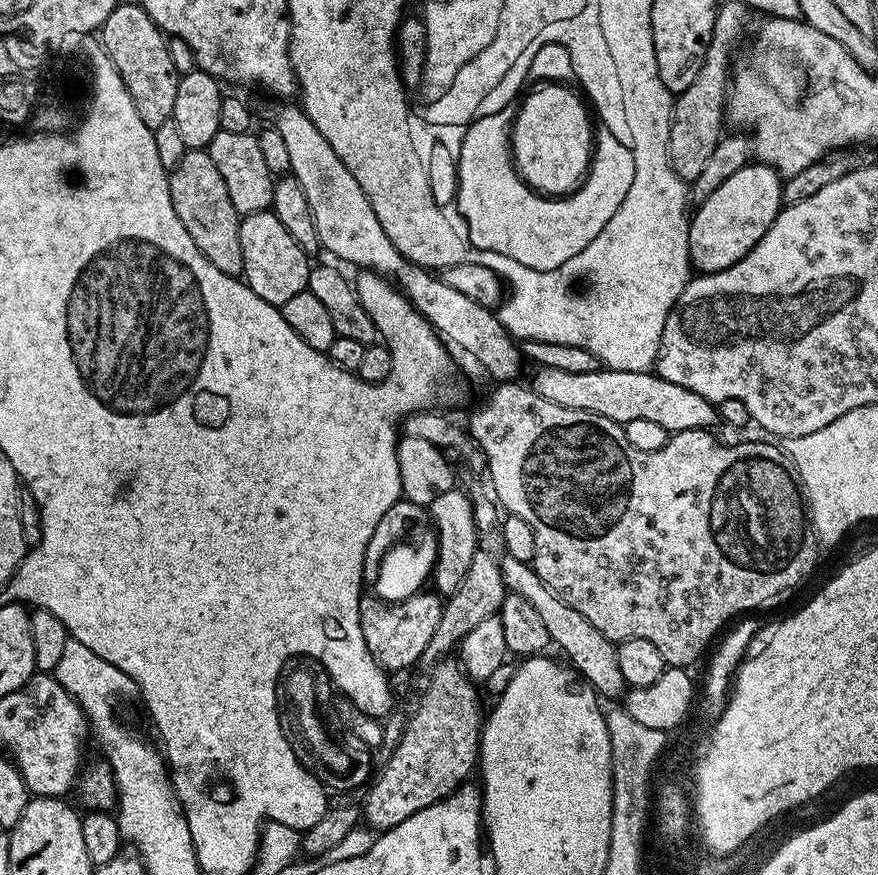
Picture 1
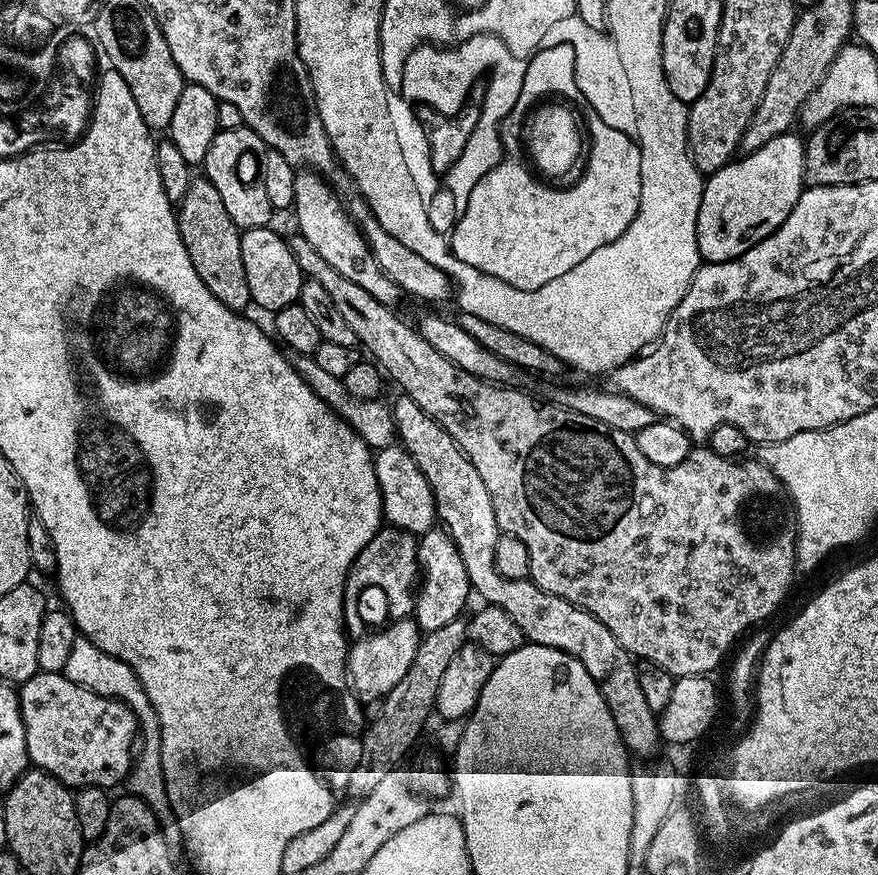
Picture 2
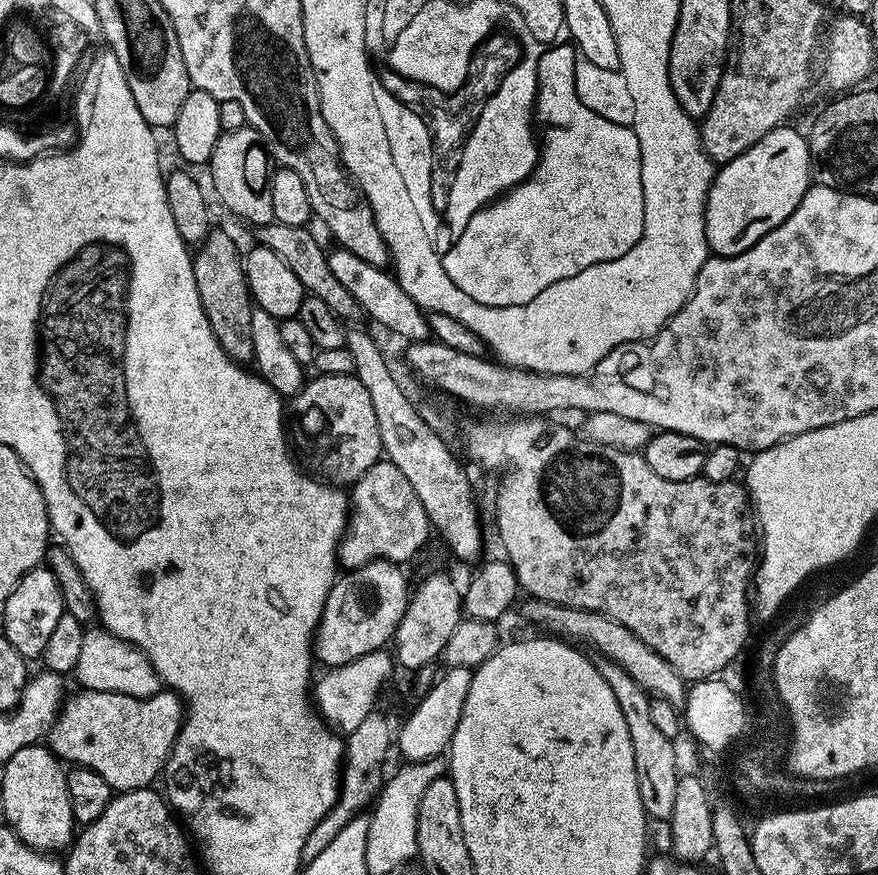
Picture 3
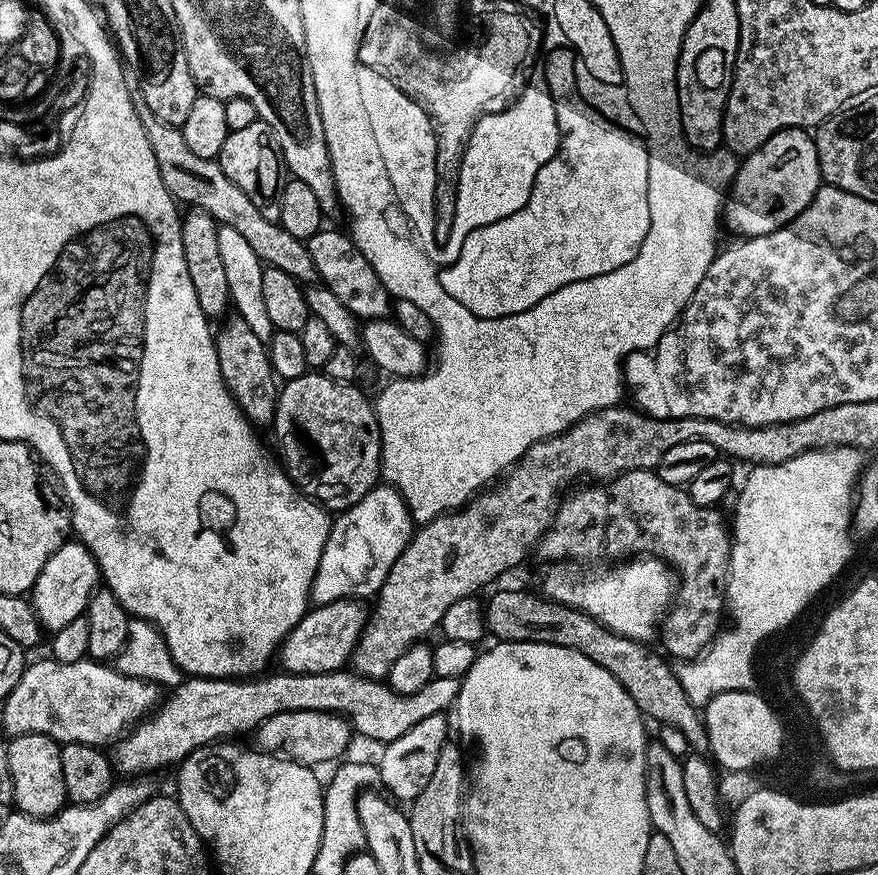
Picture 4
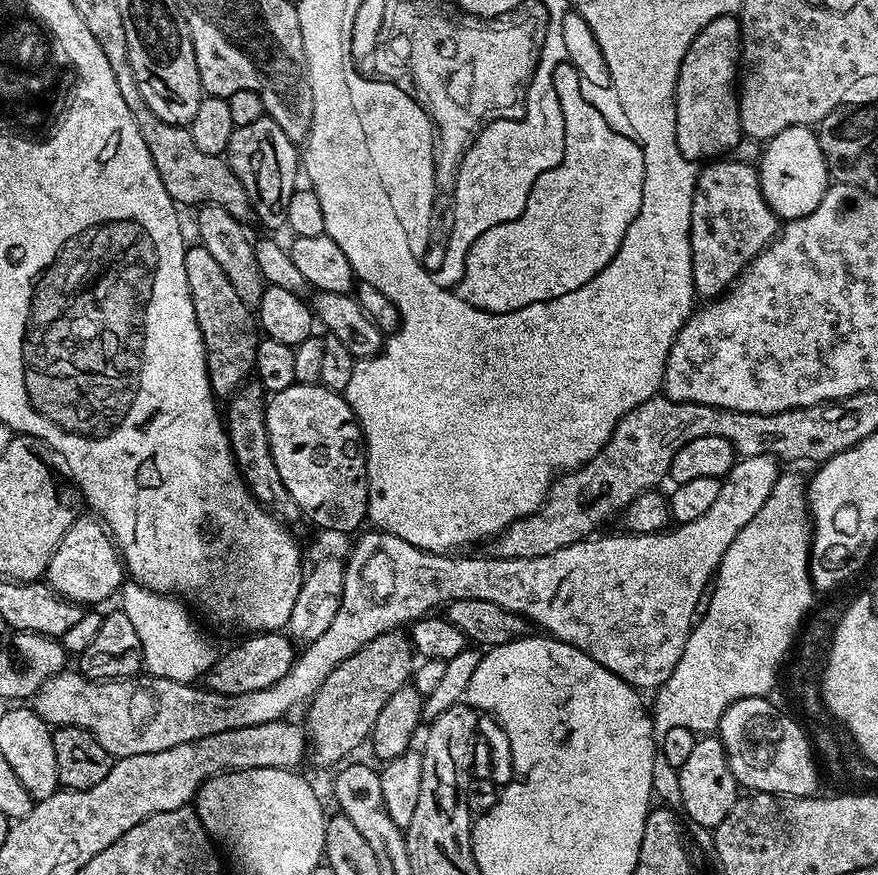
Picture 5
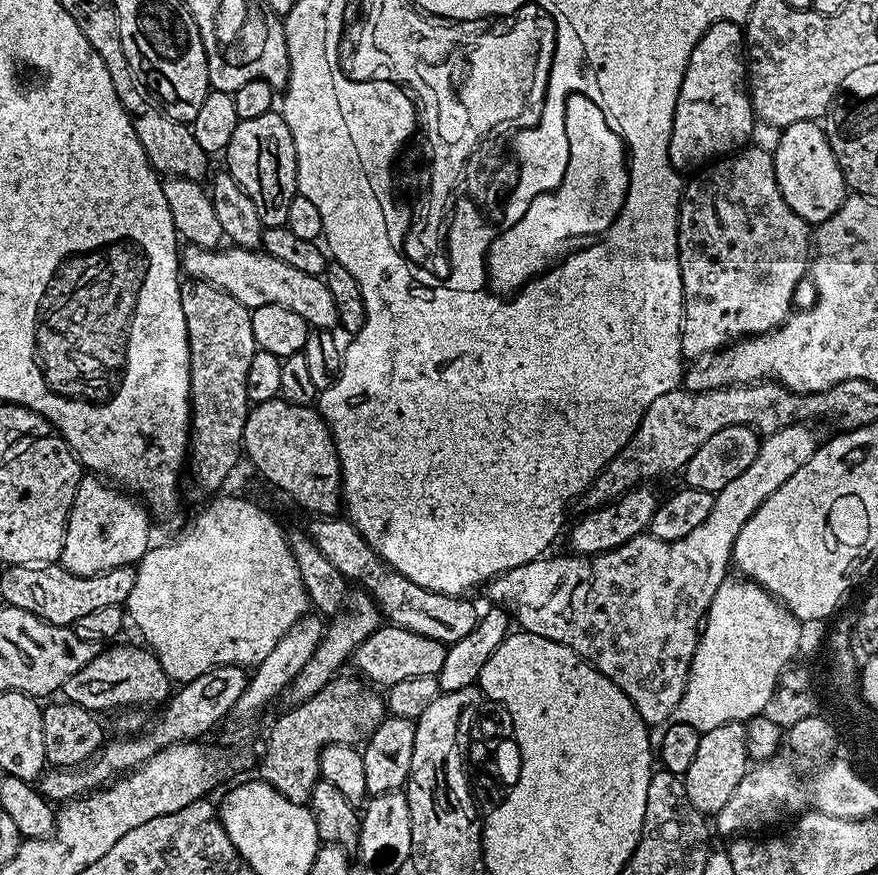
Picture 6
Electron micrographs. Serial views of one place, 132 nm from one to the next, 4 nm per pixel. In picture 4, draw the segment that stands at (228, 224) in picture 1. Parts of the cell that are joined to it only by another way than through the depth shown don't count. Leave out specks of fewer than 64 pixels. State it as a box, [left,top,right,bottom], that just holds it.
[214,315,278,426]

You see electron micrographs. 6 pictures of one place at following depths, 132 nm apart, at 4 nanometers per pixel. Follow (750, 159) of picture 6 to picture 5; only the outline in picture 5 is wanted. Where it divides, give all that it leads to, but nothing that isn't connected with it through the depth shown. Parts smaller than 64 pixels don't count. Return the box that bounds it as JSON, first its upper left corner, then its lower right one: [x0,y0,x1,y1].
[690,158,778,298]

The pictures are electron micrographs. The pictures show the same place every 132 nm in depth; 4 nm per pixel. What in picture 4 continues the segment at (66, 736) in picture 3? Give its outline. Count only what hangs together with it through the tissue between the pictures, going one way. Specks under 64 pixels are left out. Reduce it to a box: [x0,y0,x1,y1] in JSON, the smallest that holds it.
[115,670,460,778]

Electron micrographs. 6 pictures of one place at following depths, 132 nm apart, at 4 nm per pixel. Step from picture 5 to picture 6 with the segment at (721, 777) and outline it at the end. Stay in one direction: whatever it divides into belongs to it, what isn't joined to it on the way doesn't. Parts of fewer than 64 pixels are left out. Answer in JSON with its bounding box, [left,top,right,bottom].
[682,722,749,818]

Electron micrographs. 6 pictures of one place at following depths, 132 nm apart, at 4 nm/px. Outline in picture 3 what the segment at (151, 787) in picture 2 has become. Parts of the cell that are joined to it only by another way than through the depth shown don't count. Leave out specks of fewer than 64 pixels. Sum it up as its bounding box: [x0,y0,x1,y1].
[74,626,162,700]

